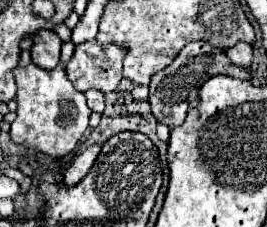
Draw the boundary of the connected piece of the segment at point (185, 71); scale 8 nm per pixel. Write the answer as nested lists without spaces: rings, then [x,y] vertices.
[[[189,42],[187,46],[183,46],[183,50],[173,60],[173,64],[167,66],[165,70],[157,72],[151,78],[149,104],[151,104],[151,112],[157,118],[157,122],[161,122],[169,128],[175,128],[175,126],[183,124],[183,120],[187,116],[187,108],[197,98],[199,88],[203,86],[203,82],[207,82],[211,76],[217,76],[217,74],[251,80],[251,70],[237,70],[229,62],[229,58],[225,58],[225,52],[213,48],[209,42]]]

